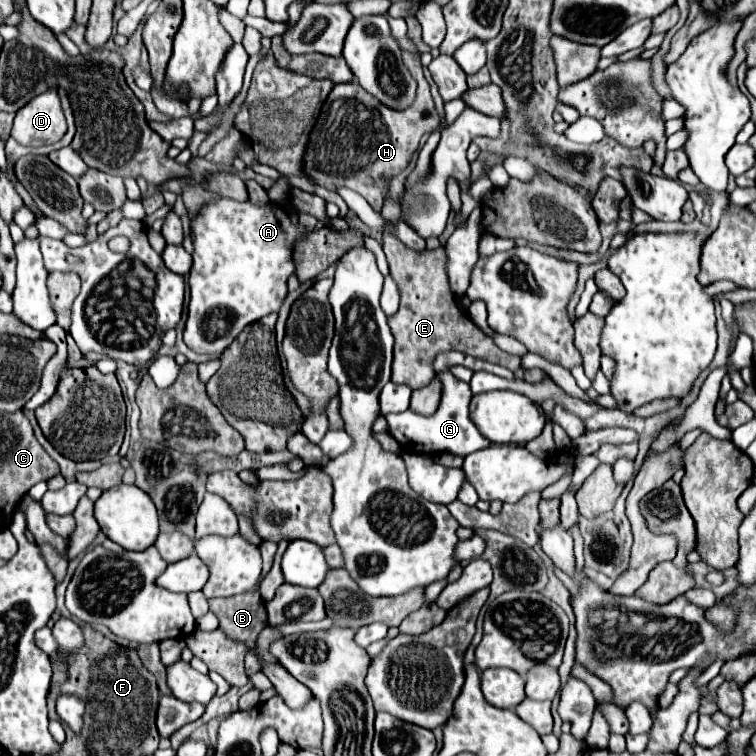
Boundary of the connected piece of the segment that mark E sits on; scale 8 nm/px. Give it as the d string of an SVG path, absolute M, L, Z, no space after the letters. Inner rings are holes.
M382 233L382 249L390 265L390 277L400 289L400 309L388 319L390 331L394 335L394 363L392 363L392 381L398 385L408 385L418 389L418 375L430 367L430 361L436 353L458 349L466 355L498 363L510 371L520 369L520 357L504 353L496 343L486 337L470 317L458 307L456 297L450 293L448 277L444 271L444 247L436 251L416 253L408 249L394 233Z

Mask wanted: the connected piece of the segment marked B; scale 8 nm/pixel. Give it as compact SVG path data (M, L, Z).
M258 591L242 593L238 597L212 599L210 611L218 617L218 629L236 643L244 643L252 653L256 649L258 633L268 625L266 605Z

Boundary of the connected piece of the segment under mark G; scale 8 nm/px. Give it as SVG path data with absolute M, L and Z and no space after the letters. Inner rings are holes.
M450 371L436 373L436 377L442 382L442 399L440 399L440 407L434 415L430 417L420 417L416 413L412 413L410 409L398 415L386 415L388 425L390 425L390 435L404 447L408 447L410 451L416 453L454 453L460 457L466 457L474 451L486 449L490 445L490 441L486 441L476 425L470 421L470 413L468 413L468 405L472 399L470 393L470 385L464 381L458 381Z

